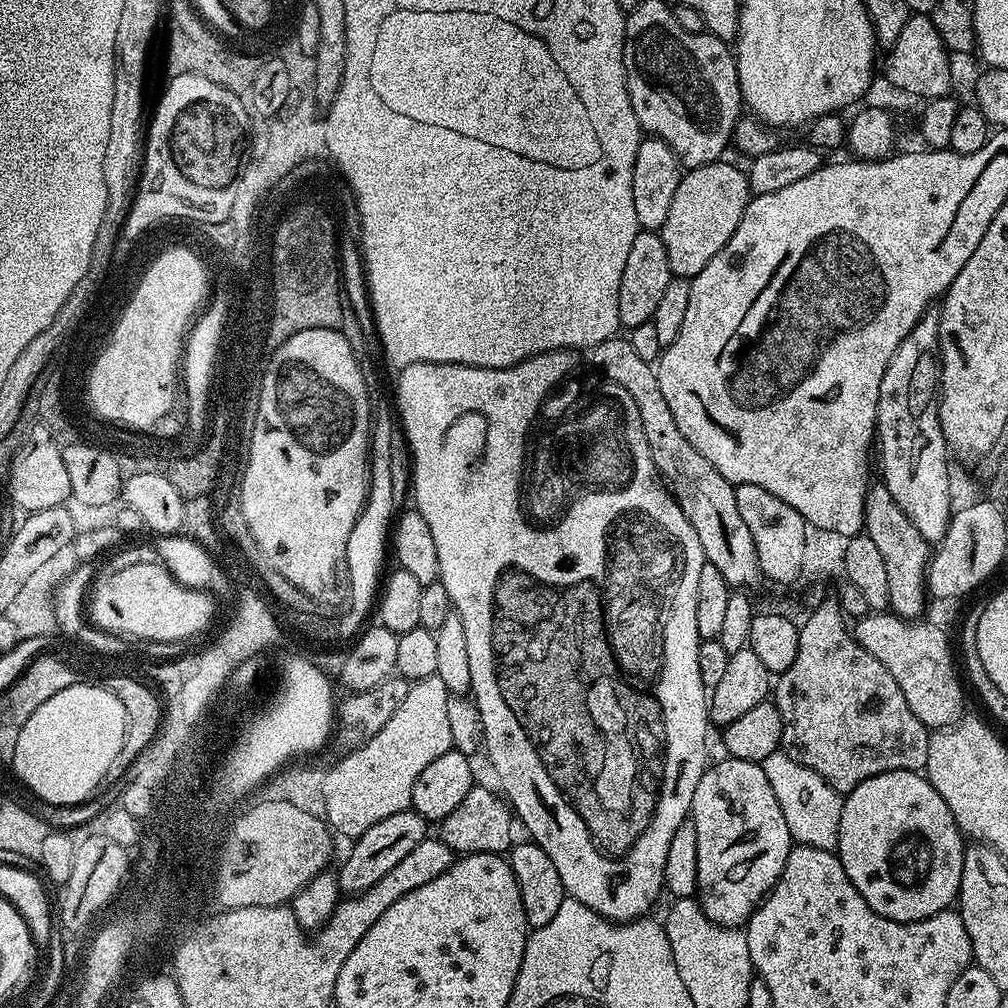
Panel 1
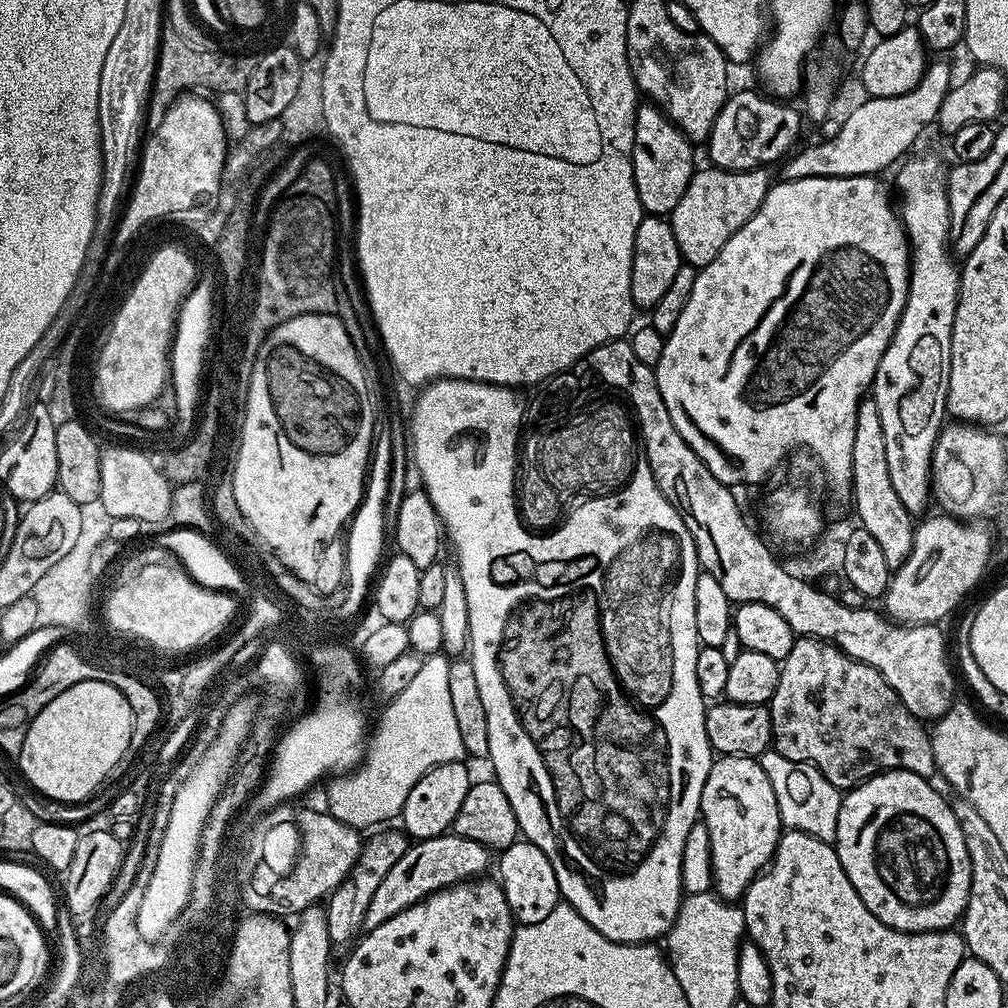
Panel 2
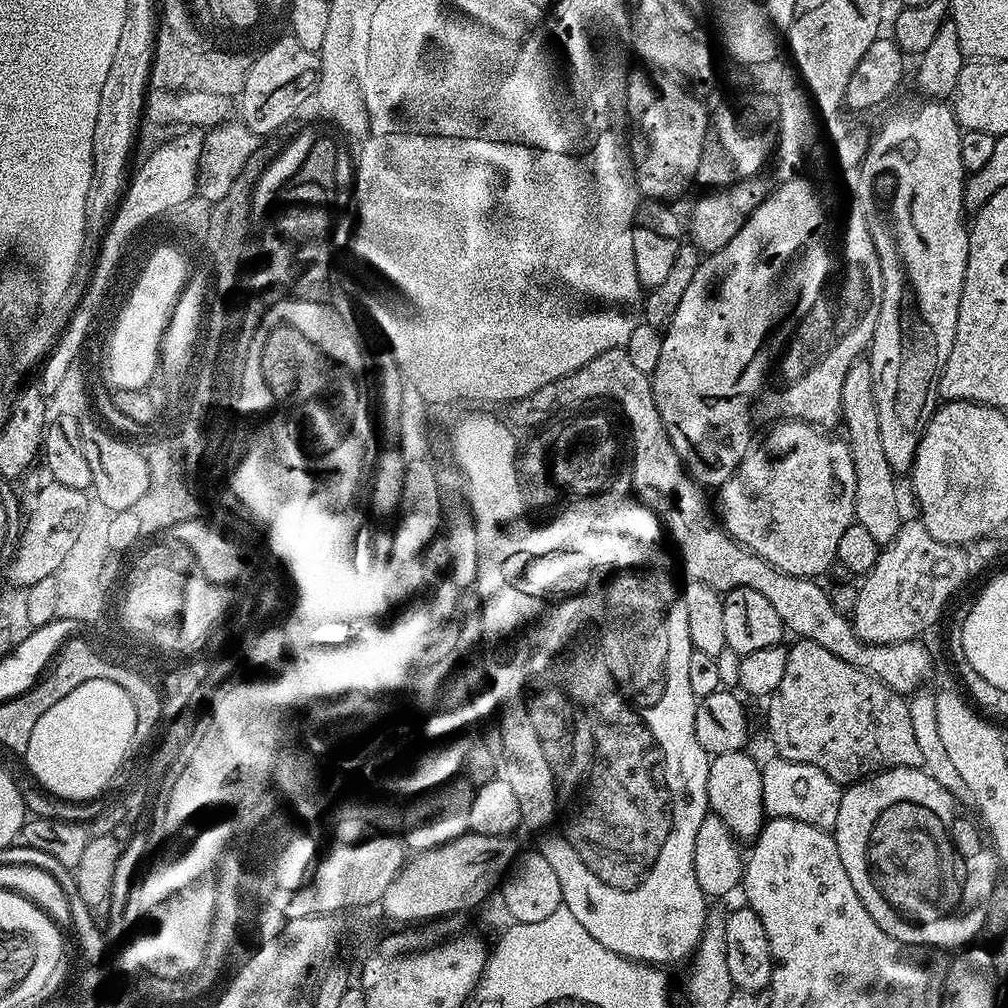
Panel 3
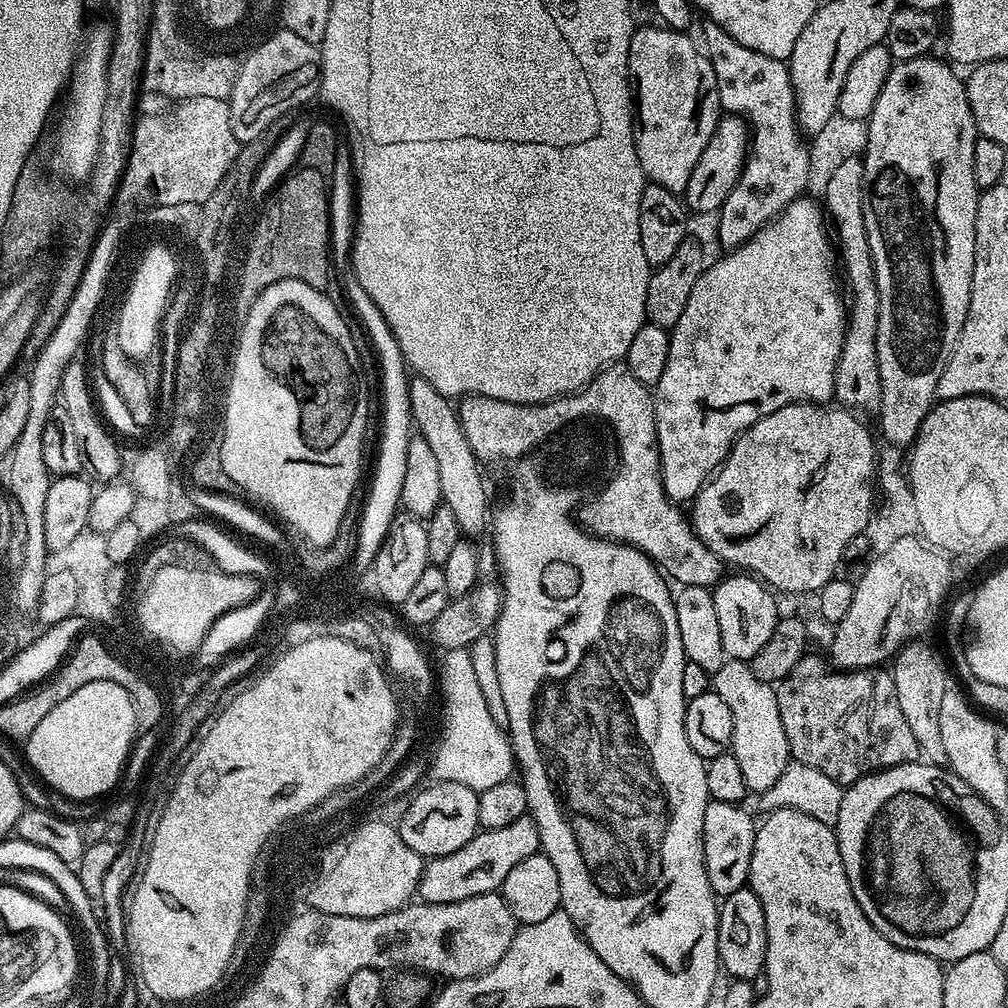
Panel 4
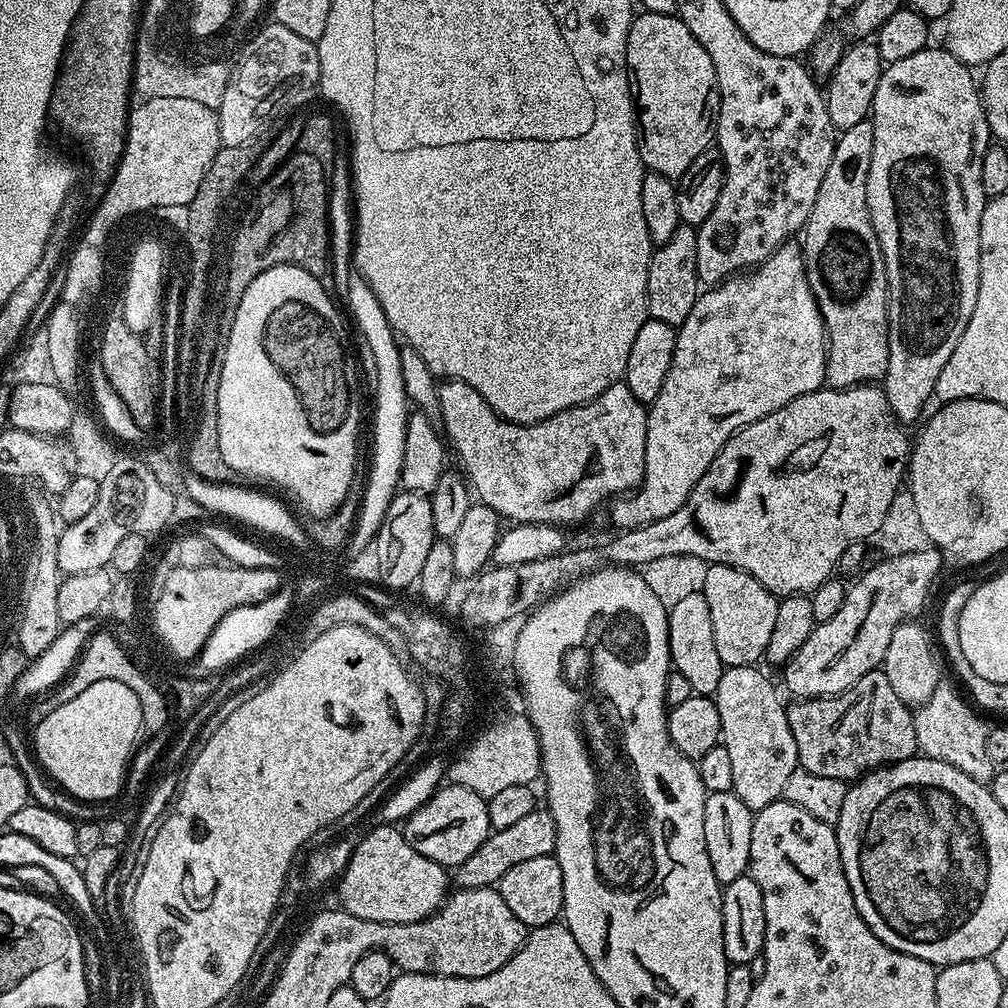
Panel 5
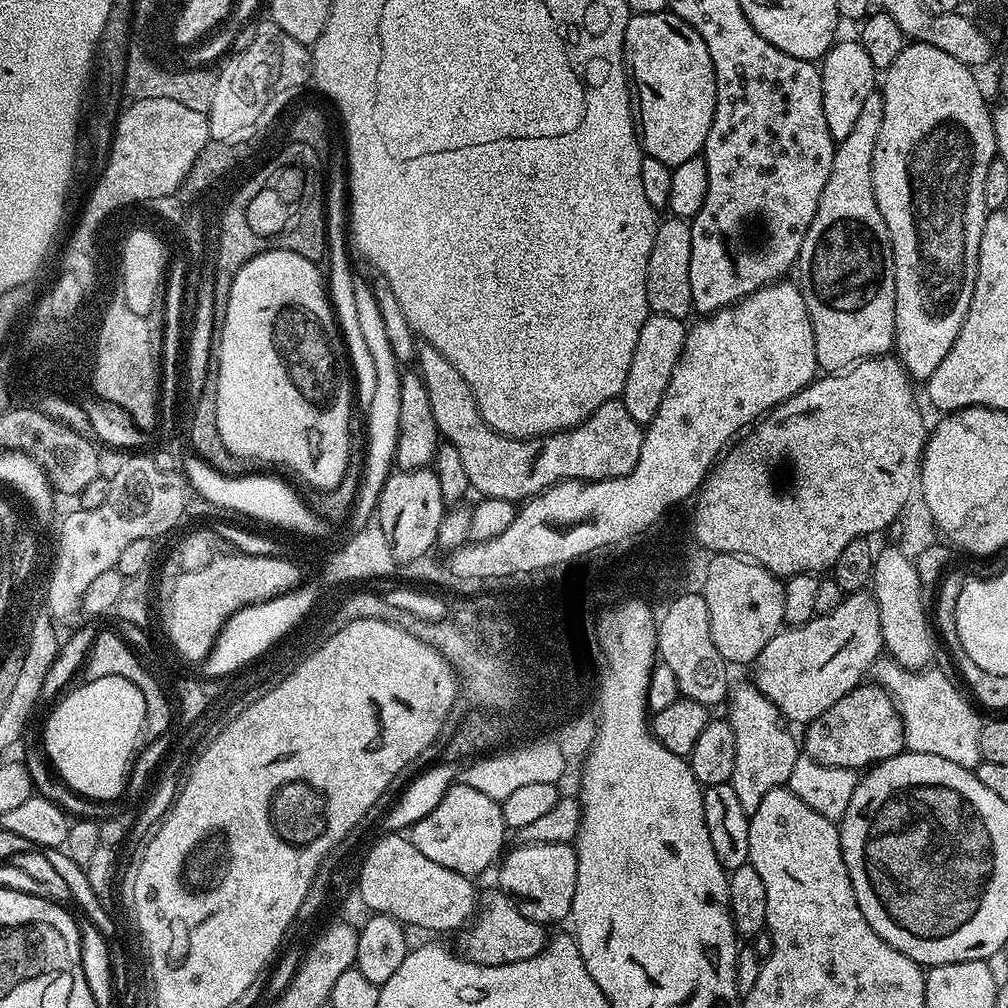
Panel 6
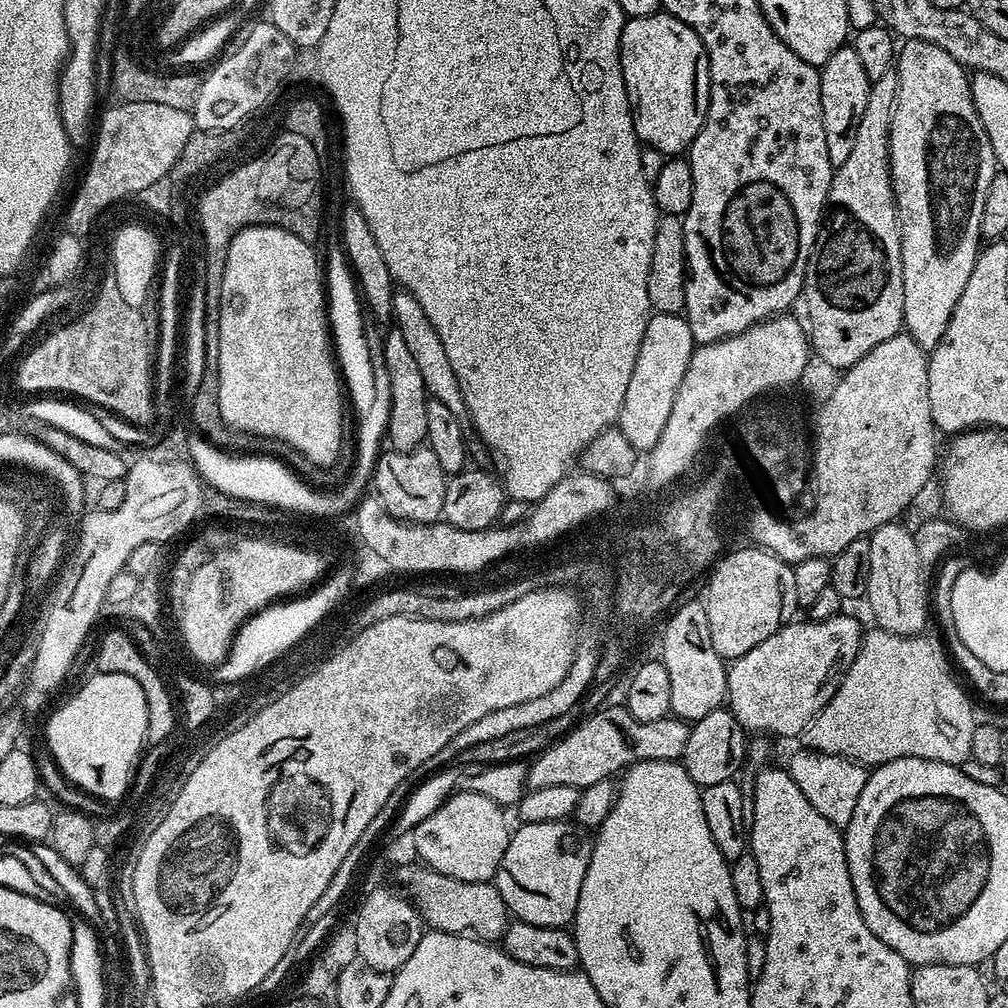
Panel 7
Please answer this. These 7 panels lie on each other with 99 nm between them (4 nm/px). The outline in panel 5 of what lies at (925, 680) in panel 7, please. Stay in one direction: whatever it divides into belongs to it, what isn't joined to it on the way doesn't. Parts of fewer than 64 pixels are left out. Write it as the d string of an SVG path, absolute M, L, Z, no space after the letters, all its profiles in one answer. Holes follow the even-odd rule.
M944 682L934 690L933 696L924 703L923 707L915 709L916 746L931 760L941 760L962 770L962 774L970 778L988 782L994 775L990 754L986 754L990 728L976 717L977 709L963 695L961 696Z

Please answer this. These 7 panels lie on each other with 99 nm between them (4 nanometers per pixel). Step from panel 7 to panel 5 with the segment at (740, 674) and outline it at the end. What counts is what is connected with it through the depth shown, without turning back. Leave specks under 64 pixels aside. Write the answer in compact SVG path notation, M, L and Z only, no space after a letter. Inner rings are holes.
M929 546L921 552L880 558L873 568L865 567L847 585L848 593L846 602L842 602L842 610L838 610L838 614L834 614L830 622L817 624L812 629L810 638L802 642L798 654L791 656L787 664L783 665L784 684L793 692L793 697L837 696L850 690L850 686L854 686L858 678L877 671L884 663L884 655L894 630L904 621L915 621L918 617L916 615L923 610L924 603L932 592L932 583L940 576L940 558L941 553L935 547Z

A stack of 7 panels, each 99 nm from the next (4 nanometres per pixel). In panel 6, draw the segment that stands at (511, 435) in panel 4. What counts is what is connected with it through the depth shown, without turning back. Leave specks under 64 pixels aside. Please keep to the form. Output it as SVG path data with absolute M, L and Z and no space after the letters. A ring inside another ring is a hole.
M421 343L416 349L415 363L422 382L426 386L426 394L430 394L430 407L434 410L434 422L438 426L441 437L458 450L466 469L466 478L473 489L480 491L481 497L506 498L513 502L527 502L539 496L548 488L561 484L563 480L617 480L620 476L630 474L640 457L645 429L626 410L623 399L617 398L610 402L602 402L590 418L586 418L578 427L569 428L567 432L554 432L551 436L539 438L517 438L504 436L496 432L482 418L476 405L470 386L466 386L466 378L446 362L446 358L434 346Z

